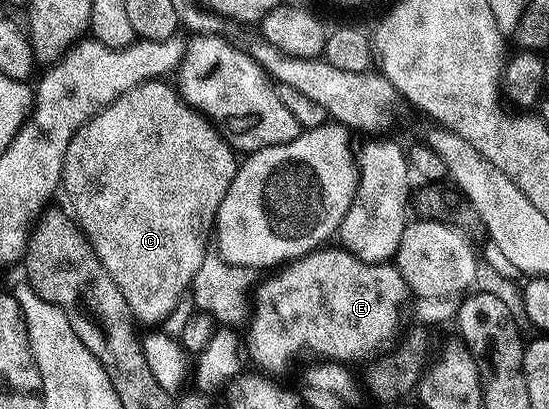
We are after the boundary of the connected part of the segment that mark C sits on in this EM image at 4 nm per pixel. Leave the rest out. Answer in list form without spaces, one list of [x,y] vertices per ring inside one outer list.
[[[163,79],[145,81],[143,84],[133,87],[129,92],[121,94],[115,102],[98,113],[96,117],[91,117],[73,135],[69,147],[65,151],[65,163],[63,164],[63,184],[62,192],[67,192],[66,204],[70,212],[79,223],[79,228],[89,239],[97,259],[113,275],[113,283],[121,287],[121,295],[125,295],[125,303],[131,305],[131,314],[135,316],[136,322],[155,327],[163,323],[168,315],[178,305],[183,294],[190,290],[197,275],[198,268],[201,267],[202,260],[205,259],[209,250],[209,242],[213,237],[215,228],[215,216],[221,207],[221,199],[225,199],[225,191],[229,191],[229,183],[233,183],[237,168],[237,153],[231,148],[226,137],[212,122],[208,121],[202,113],[192,109],[186,101],[182,100],[174,84],[166,85],[168,82]]]

